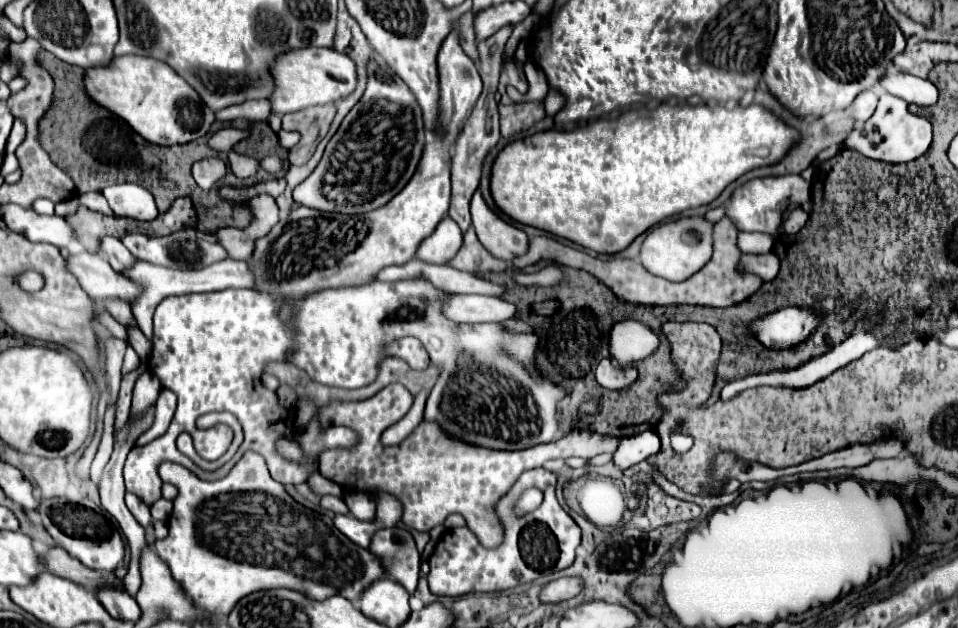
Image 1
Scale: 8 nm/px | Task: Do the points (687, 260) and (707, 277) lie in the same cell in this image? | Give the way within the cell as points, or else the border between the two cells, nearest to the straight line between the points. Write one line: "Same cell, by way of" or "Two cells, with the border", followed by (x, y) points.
Two cells, with the border (640, 262), (646, 267), (648, 272), (660, 278), (665, 278), (672, 282), (687, 280), (712, 259), (715, 223)

